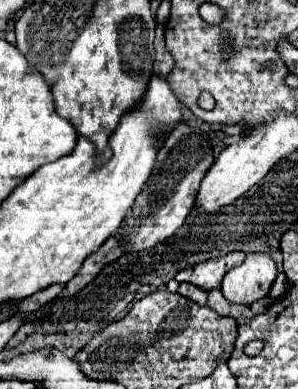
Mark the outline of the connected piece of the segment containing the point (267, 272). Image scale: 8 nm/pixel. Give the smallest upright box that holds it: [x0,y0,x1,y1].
[222,253,278,305]

